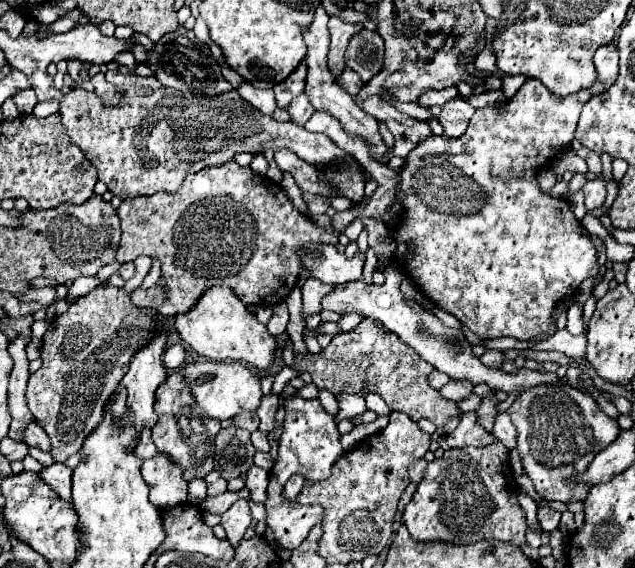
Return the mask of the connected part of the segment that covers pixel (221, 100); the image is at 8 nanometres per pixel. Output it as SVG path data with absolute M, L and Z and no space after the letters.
M128 85L120 101L120 107L102 107L100 99L92 91L72 89L60 99L58 113L62 117L62 125L70 141L78 145L86 155L86 159L96 167L98 179L104 181L108 189L114 195L120 195L122 199L154 195L160 191L176 191L178 185L186 179L186 175L196 173L204 167L222 165L230 161L234 155L244 151L264 153L266 149L278 151L286 147L294 151L300 159L316 165L322 171L328 171L346 159L346 151L334 145L326 135L310 133L292 121L278 123L270 115L264 115L258 109L250 107L244 99L238 99L236 91L222 93L218 97L202 97L202 95L172 91L166 87L158 91L148 91L136 85Z

